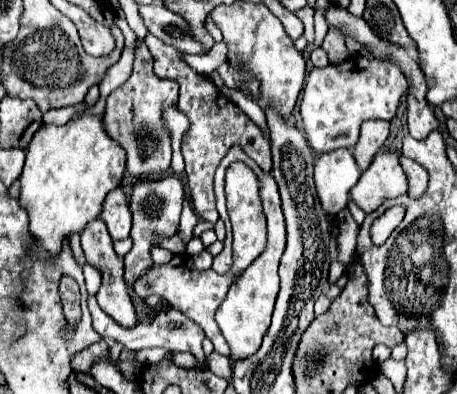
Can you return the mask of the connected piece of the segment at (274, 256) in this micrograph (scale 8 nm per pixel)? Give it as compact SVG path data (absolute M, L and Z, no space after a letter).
M237 146L231 148L231 152L221 160L217 172L215 172L215 196L217 196L217 210L219 210L219 216L221 220L225 222L227 226L227 238L225 238L225 248L219 256L215 256L213 260L213 270L219 272L219 274L225 274L231 264L233 264L233 258L231 258L231 222L229 222L229 216L227 216L227 206L225 206L225 172L227 168L233 164L233 162L243 162L247 164L259 178L259 196L261 196L261 206L263 206L263 212L267 216L267 228L269 228L269 242L267 242L267 250L233 282L233 286L229 288L225 300L221 302L221 306L217 308L217 314L215 314L215 320L231 348L231 354L229 358L233 362L237 360L243 360L243 358L249 358L261 344L261 338L265 336L269 324L271 324L271 312L273 312L273 306L275 306L275 298L279 294L279 274L277 274L277 268L279 268L279 260L283 256L283 244L285 244L285 224L283 224L283 210L281 210L281 198L279 198L279 190L277 190L277 184L273 180L271 174L265 174L243 150L239 150Z

